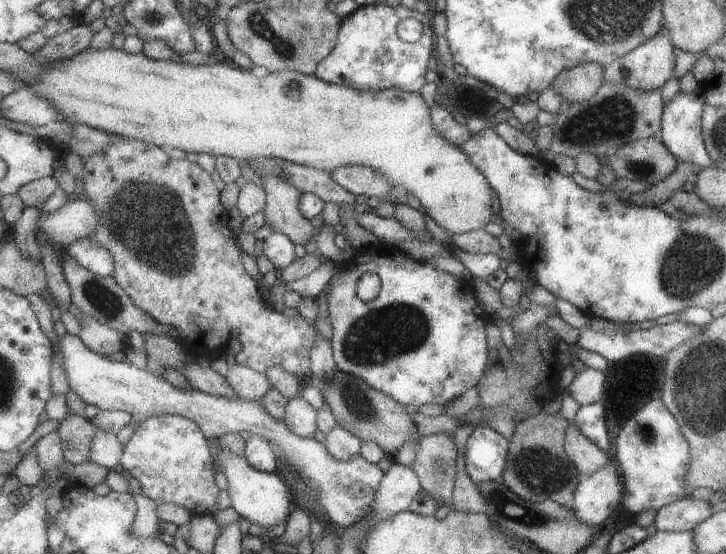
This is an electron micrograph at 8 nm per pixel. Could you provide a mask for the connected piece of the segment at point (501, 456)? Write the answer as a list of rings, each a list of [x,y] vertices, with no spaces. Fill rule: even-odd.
[[[477,426],[467,439],[464,470],[473,483],[496,481],[506,466],[509,439],[493,428]]]

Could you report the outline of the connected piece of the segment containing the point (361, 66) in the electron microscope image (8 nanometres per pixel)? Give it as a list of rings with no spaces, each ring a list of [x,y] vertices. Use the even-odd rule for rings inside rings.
[[[366,5],[358,7],[352,14],[344,18],[339,34],[338,46],[334,52],[325,58],[315,72],[316,76],[325,81],[358,89],[359,91],[376,92],[382,89],[400,89],[418,93],[426,82],[425,74],[428,70],[428,62],[432,56],[436,57],[435,33],[432,27],[430,14],[422,14],[414,9],[398,5],[388,7],[386,5]],[[405,18],[414,18],[423,26],[422,36],[413,43],[407,43],[398,36],[398,24]]]

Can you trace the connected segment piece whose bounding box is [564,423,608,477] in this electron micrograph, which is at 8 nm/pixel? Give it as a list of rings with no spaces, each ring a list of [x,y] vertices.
[[[569,423],[566,429],[564,448],[583,477],[591,475],[608,462],[608,454],[590,442],[574,423]]]

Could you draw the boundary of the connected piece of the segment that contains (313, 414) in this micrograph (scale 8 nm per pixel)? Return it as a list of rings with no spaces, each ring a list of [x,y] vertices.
[[[301,396],[296,397],[287,406],[286,421],[295,433],[312,438],[318,432],[319,412]]]

